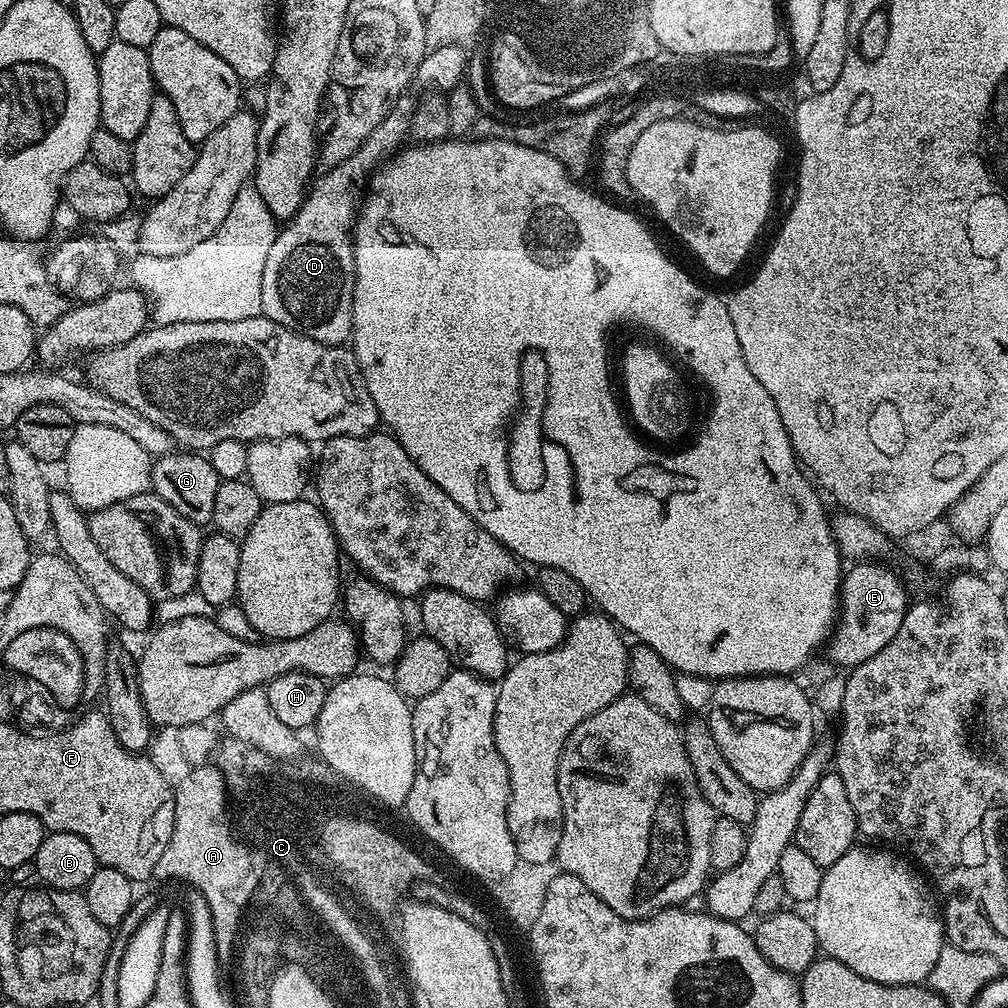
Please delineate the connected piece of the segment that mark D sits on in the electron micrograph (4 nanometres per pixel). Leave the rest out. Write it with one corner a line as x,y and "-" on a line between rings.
408,94
401,96
392,107
392,112
386,114
384,121
374,126
374,134
370,134
370,138
362,142
359,150
350,154
346,162
327,169
323,173
324,177
320,181
317,179
307,189
299,210
277,231
270,254
266,257
265,269
262,270
261,313
306,338
314,338
314,342
333,346
344,346
349,343
352,334
352,307
356,281
352,229
356,223
358,205
361,203
362,189
366,181
380,167
382,158
395,153
407,141
404,139
409,139
414,107
413,97
410,97

